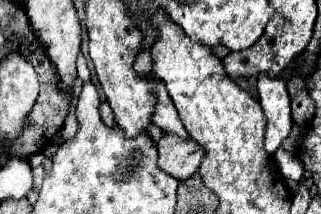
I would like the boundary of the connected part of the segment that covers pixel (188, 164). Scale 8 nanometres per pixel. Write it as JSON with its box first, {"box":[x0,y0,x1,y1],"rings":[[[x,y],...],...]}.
{"box":[158,135,204,181],"rings":[[[162,135],[158,141],[158,167],[178,181],[190,179],[204,157],[204,147],[198,147],[192,139],[178,139],[174,135]]]}

